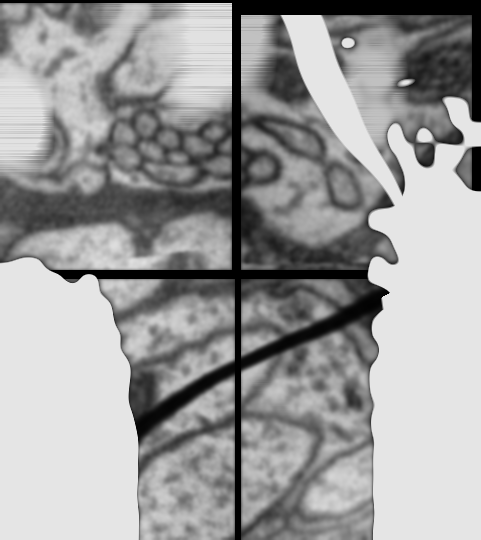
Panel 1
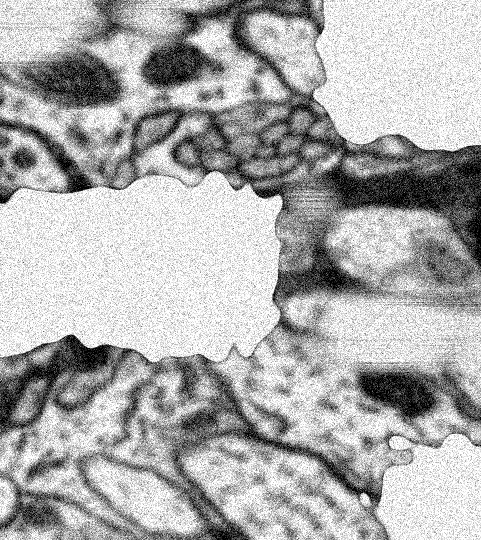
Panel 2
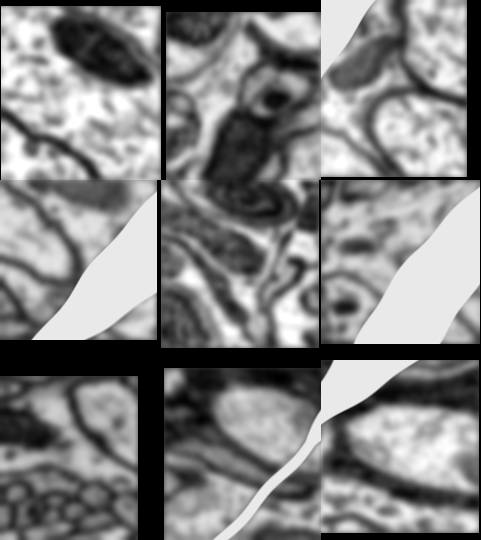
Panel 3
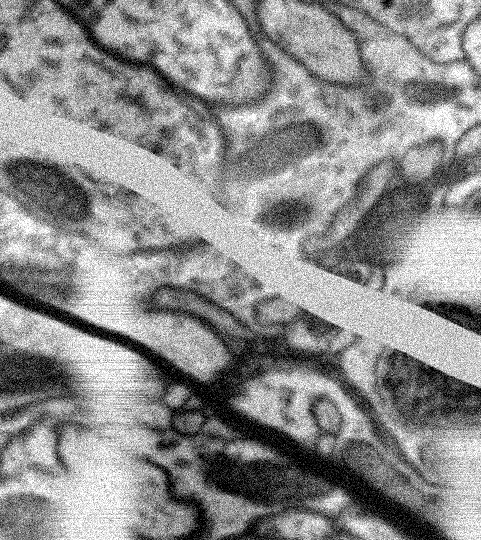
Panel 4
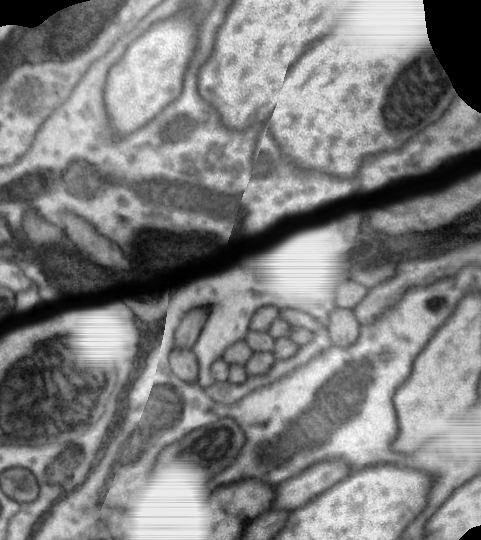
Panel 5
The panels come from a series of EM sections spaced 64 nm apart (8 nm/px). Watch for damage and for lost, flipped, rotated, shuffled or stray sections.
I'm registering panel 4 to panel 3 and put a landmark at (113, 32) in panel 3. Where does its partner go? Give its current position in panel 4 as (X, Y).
(47, 216)

